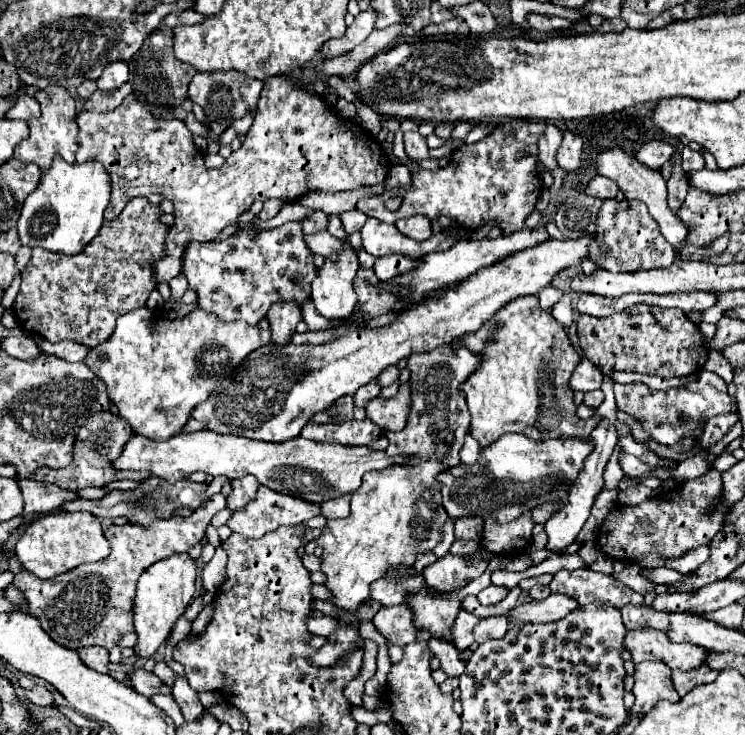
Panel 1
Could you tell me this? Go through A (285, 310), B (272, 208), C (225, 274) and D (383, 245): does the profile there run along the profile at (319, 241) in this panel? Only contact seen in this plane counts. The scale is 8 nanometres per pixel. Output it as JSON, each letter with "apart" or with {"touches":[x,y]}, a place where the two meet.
{"A":"apart","B":"apart","C":{"touches":[306,245]},"D":"apart"}

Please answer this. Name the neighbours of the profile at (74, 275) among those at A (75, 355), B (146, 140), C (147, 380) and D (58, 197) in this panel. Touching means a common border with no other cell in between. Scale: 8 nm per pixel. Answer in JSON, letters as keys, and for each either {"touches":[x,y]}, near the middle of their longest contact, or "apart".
{"A":{"touches":[68,340]},"B":{"touches":[163,258]},"C":{"touches":[115,326]},"D":{"touches":[76,253]}}

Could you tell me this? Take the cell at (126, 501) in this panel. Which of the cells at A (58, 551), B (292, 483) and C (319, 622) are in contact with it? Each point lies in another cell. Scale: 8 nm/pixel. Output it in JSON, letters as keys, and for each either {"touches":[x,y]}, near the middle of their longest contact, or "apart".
{"A":{"touches":[78,511]},"B":{"touches":[167,480]},"C":"apart"}

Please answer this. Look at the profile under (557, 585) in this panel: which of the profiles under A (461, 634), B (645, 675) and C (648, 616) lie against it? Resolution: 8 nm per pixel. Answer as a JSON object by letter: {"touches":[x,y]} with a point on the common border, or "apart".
{"A":"apart","B":"apart","C":{"touches":[633,605]}}

